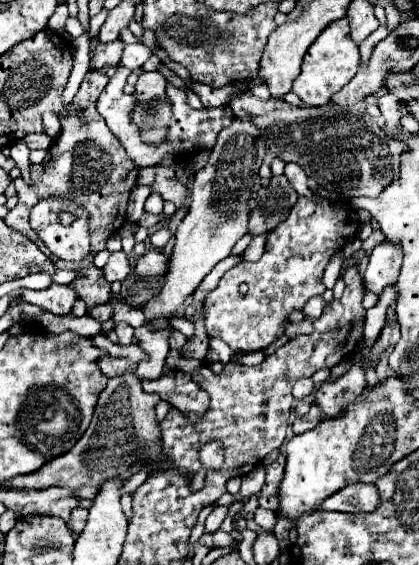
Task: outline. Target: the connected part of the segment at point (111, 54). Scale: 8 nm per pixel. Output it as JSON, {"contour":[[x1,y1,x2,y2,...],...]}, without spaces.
{"contour":[[120,39,114,41,114,43,98,45,94,55,90,57,90,69,92,71,100,71,104,67,118,65,120,63,120,55,122,55,122,47,124,47,124,41,120,41]]}

